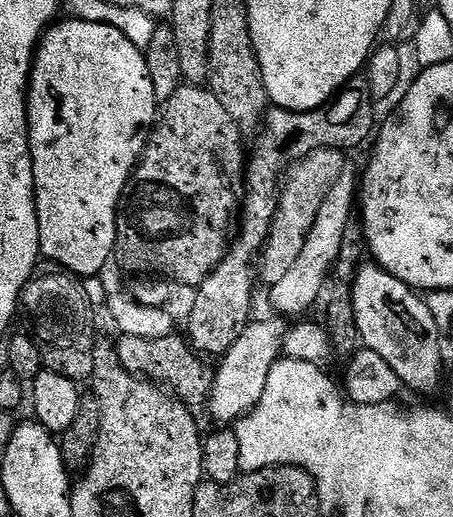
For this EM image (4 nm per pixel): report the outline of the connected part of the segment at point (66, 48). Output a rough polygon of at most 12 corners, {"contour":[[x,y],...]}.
{"contour":[[71,17],[28,81],[40,254],[113,258],[158,100],[144,51]]}

